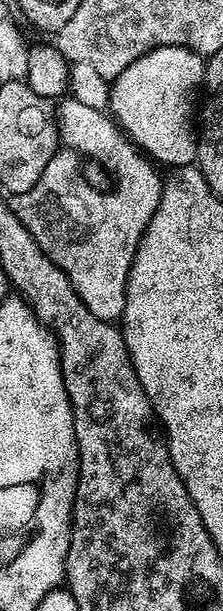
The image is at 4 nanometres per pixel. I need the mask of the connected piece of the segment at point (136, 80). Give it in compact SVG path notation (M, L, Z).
M158 45L135 59L135 63L131 63L131 67L127 67L118 77L112 78L113 90L109 93L108 112L130 142L158 166L176 167L196 162L198 134L195 132L193 96L196 93L198 96L202 88L206 64L206 58L192 49L184 49L181 45Z

